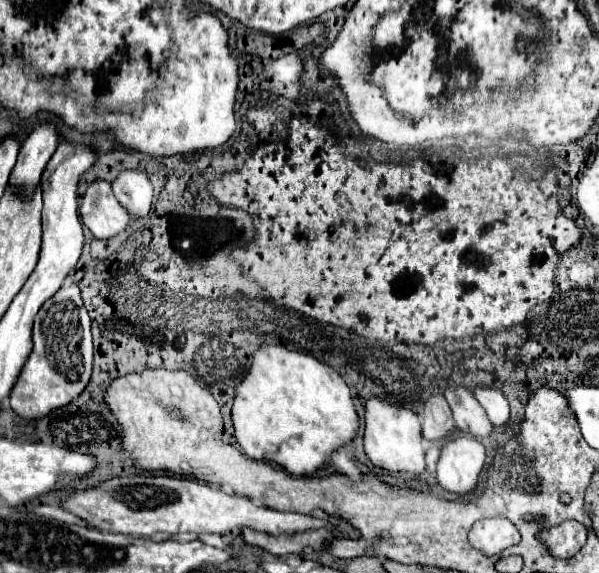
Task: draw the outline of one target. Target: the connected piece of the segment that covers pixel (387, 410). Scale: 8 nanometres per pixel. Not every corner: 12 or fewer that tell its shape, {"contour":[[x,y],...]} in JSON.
{"contour":[[369,399],[365,453],[389,473],[425,473],[421,423]]}

